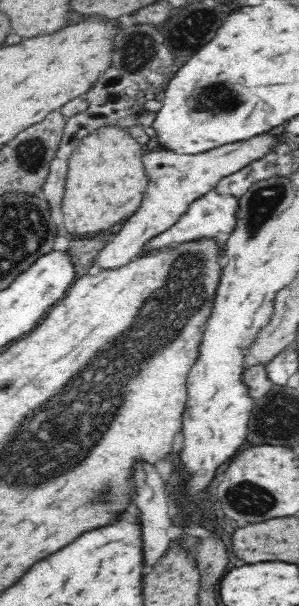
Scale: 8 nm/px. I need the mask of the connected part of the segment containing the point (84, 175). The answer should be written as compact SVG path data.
M100 128L84 137L68 162L64 185L62 215L64 229L74 237L99 235L134 215L144 199L149 179L140 159L142 149L128 129Z

